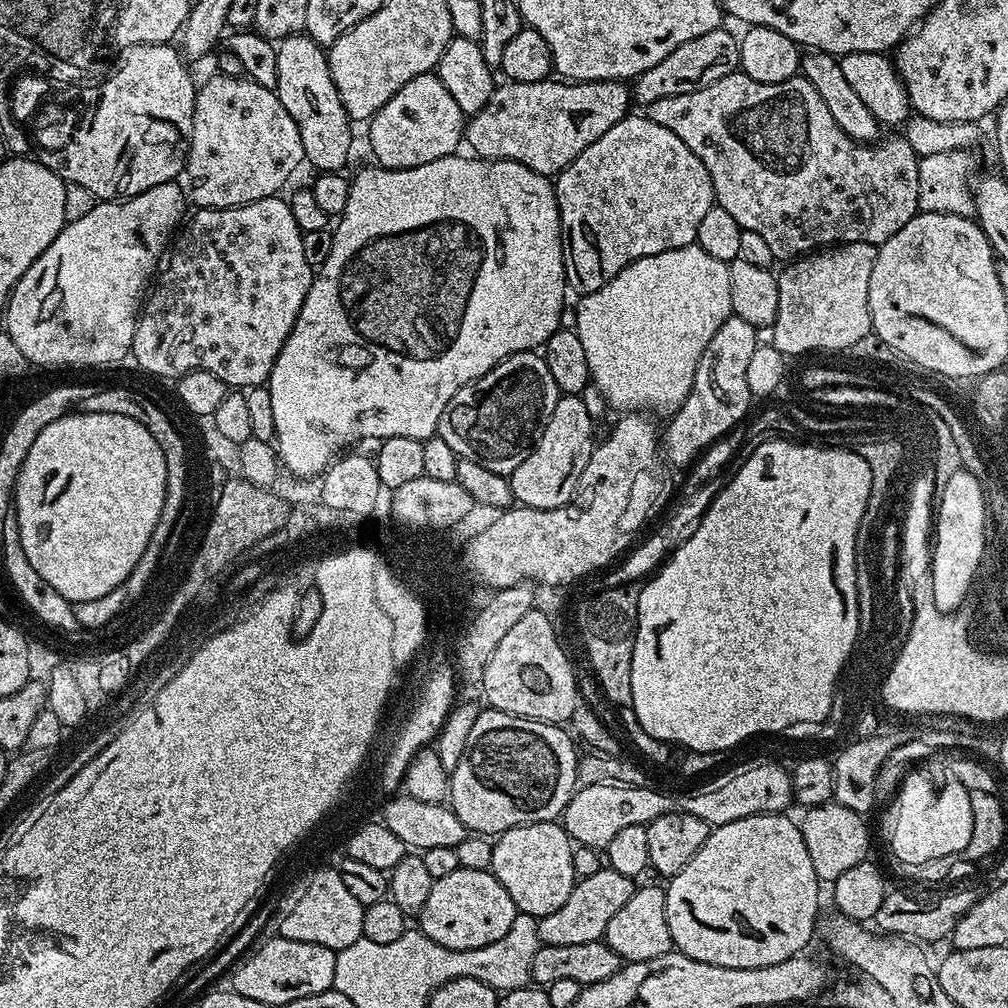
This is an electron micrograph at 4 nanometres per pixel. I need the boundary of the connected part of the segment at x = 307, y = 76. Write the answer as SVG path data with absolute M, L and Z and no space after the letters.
M297 34L287 36L276 44L278 54L278 82L275 86L276 97L286 106L286 114L294 118L298 134L302 134L304 159L316 167L317 173L340 172L352 152L353 121L348 119L338 98L334 78L330 78L328 53L321 45L307 36Z

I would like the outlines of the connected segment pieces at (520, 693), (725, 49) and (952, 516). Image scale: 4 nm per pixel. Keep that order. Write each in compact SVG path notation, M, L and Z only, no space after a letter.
M542 610L522 614L502 642L498 642L498 650L490 654L482 687L488 708L497 708L499 712L518 718L547 722L568 716L572 711L572 675L556 647L552 629L548 627L548 619Z
M721 26L710 30L710 34L682 42L682 46L666 54L658 66L650 66L650 70L631 81L631 99L635 103L637 100L640 106L647 106L650 102L658 102L658 98L674 98L674 94L702 90L702 86L710 86L710 82L718 82L718 78L726 78L726 74L737 71L740 66L740 42L737 33L727 32L726 28Z
M959 470L949 478L938 495L938 511L934 516L934 543L930 548L930 591L934 602L944 612L952 613L964 600L972 588L972 570L979 570L980 535L985 532L986 517L982 486L974 474Z

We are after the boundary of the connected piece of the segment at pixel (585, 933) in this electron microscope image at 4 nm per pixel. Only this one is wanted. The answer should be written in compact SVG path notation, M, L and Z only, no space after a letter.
M602 866L589 876L581 875L576 885L570 890L570 898L554 910L554 914L546 914L538 919L538 938L541 945L550 946L579 946L581 942L603 940L606 926L610 926L610 918L630 902L635 894L637 885L633 878L616 873L609 866Z

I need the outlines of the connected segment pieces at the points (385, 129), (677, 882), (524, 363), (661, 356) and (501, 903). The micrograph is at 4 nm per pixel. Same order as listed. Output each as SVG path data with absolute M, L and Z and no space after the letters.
M432 72L410 78L386 106L374 114L368 128L368 144L376 155L375 163L381 168L413 168L426 166L426 162L438 162L438 158L446 158L457 151L456 148L466 136L466 117L462 110L458 110L458 102L454 102L450 90L442 86L442 82Z
M771 812L717 824L709 831L706 842L698 850L698 854L694 854L694 858L690 858L690 862L686 862L686 866L682 866L679 874L671 877L666 884L664 894L666 922L670 926L675 951L684 952L698 962L727 968L761 968L762 966L774 966L778 962L786 962L791 956L801 955L805 951L804 947L812 940L812 931L815 928L817 931L816 915L820 912L820 888L822 888L822 882L814 874L814 862L810 862L810 853L806 850L806 842L800 833L800 825L795 819L791 820L788 814Z
M539 351L519 352L500 360L498 366L491 368L482 378L472 380L450 402L446 402L446 410L442 410L442 418L436 427L436 435L442 438L454 450L454 454L462 460L478 462L478 466L486 466L486 470L494 470L494 474L511 477L518 466L530 454L536 440L542 434L554 406L560 401L560 387L550 375L550 366L546 366L543 355Z
M698 247L666 250L646 258L638 258L623 268L606 286L585 292L576 304L574 330L586 350L590 366L590 380L617 408L617 413L657 414L677 412L690 394L694 373L702 358L702 350L710 346L710 338L718 334L718 326L733 315L730 300L730 274L728 264L710 258L706 250Z
M460 867L454 870L454 874L446 874L446 878L432 881L430 898L426 898L426 906L422 906L418 914L418 928L426 938L438 942L438 946L446 946L450 950L474 950L478 946L490 946L490 942L498 942L498 938L502 938L502 934L510 930L516 913L510 894L506 894L502 882L498 882L491 871L466 870Z

